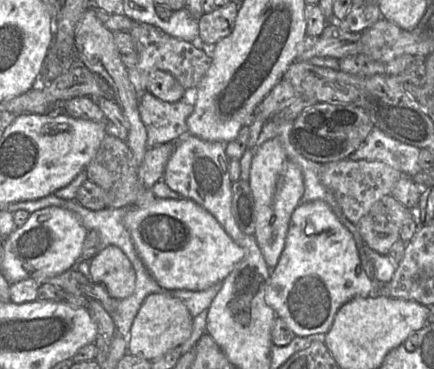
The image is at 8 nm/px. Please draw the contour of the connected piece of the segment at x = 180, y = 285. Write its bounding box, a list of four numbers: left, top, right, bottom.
[124,198,245,291]

